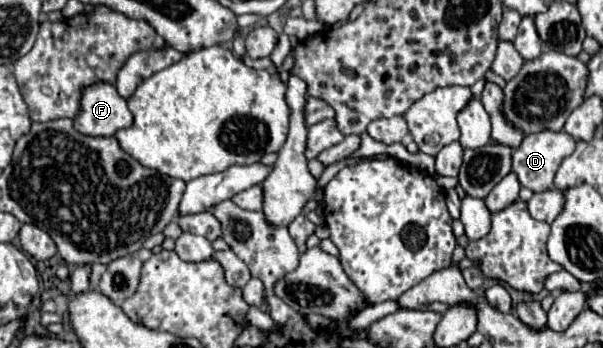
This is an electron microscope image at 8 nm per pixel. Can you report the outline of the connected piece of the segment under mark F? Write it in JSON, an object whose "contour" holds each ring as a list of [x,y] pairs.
{"contour":[[[95,82],[83,88],[81,108],[73,122],[81,134],[113,136],[117,130],[133,124],[133,114],[113,84]]]}

